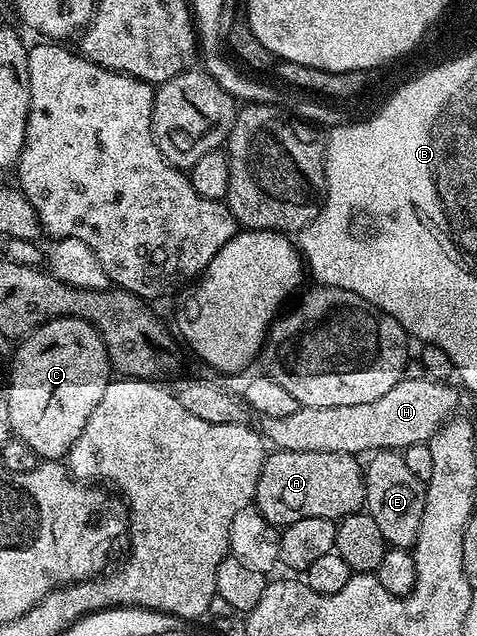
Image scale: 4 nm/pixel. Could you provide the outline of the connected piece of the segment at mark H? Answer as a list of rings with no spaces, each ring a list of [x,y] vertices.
[[[426,376],[407,378],[395,383],[387,395],[379,395],[379,399],[371,403],[351,403],[351,407],[302,405],[291,415],[283,415],[280,419],[260,418],[259,432],[274,450],[327,451],[354,455],[368,455],[379,449],[403,451],[408,445],[429,442],[435,431],[439,431],[439,427],[458,412],[458,386],[454,385],[444,381],[430,381]]]

